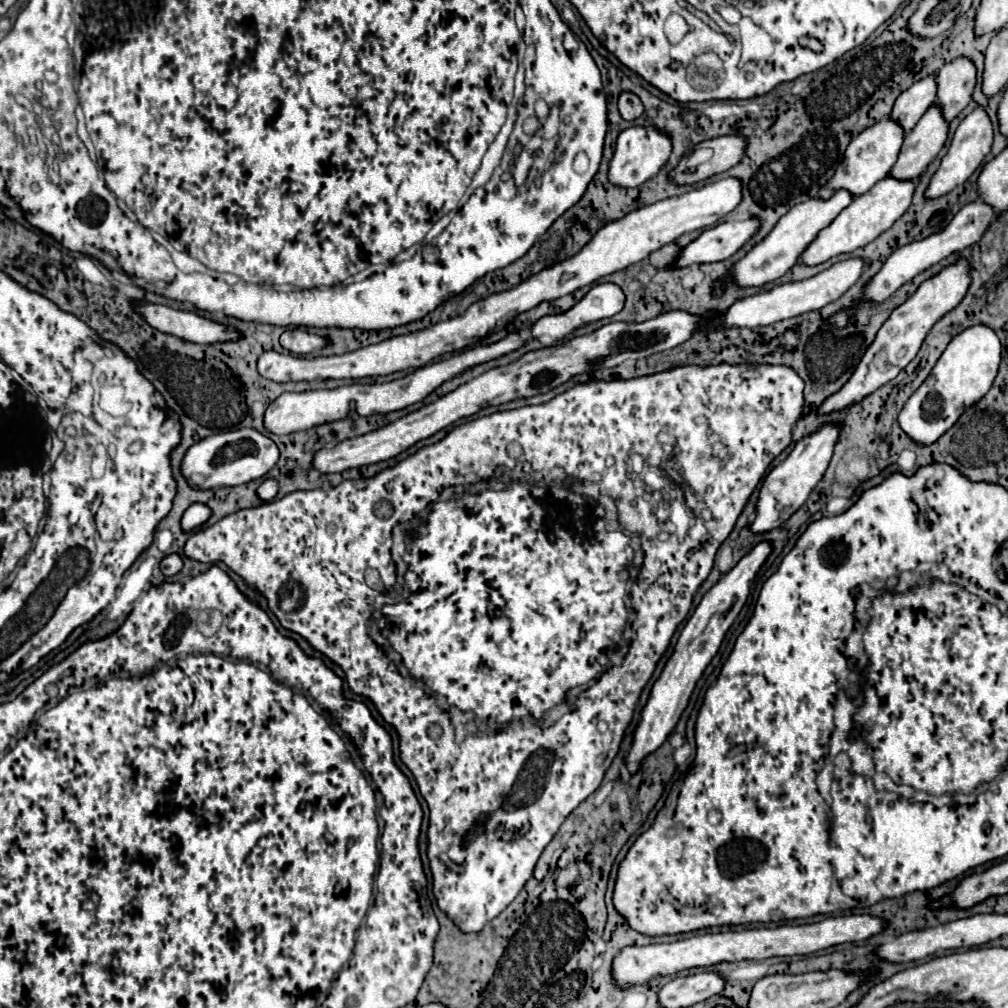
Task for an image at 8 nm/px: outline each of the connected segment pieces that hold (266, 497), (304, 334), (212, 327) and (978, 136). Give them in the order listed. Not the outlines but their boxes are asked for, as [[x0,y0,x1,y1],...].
[[258,479,278,501],[280,329,328,355],[136,305,242,343],[926,107,994,197]]

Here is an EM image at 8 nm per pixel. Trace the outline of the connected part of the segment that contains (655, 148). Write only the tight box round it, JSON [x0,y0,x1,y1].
[608,127,672,187]

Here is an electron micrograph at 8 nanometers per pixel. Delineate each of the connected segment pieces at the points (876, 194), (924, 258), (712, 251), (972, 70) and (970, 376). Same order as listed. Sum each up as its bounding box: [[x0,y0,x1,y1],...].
[[800,175,916,265],[864,199,996,303],[678,217,760,265],[936,59,976,121],[898,325,1002,445]]

